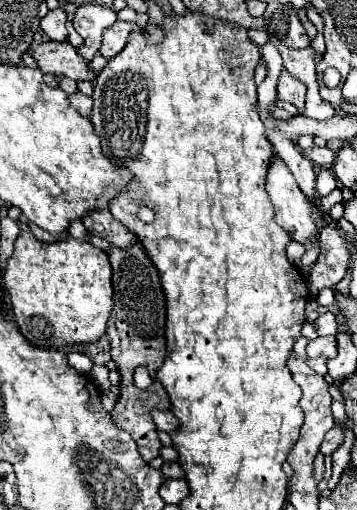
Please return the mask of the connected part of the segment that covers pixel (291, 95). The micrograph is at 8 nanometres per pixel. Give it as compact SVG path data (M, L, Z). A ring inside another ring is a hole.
M282 70L280 78L278 78L278 88L276 88L276 92L278 92L278 100L284 100L284 102L294 104L300 112L304 110L306 86L304 86L300 80L292 78L286 70Z

